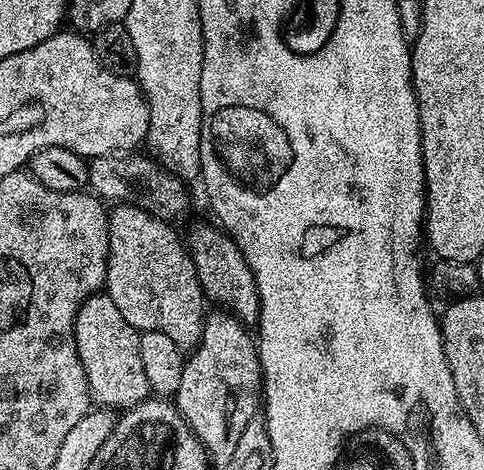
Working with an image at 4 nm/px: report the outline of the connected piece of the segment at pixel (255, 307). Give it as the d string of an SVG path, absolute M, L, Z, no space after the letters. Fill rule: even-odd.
M201 223L198 227L190 229L189 239L187 235L189 256L192 257L197 270L201 292L214 308L232 315L243 324L256 324L261 302L255 277L251 273L251 265L247 265L243 253L239 253L239 245L235 245L233 238L225 234L220 226L212 226Z

